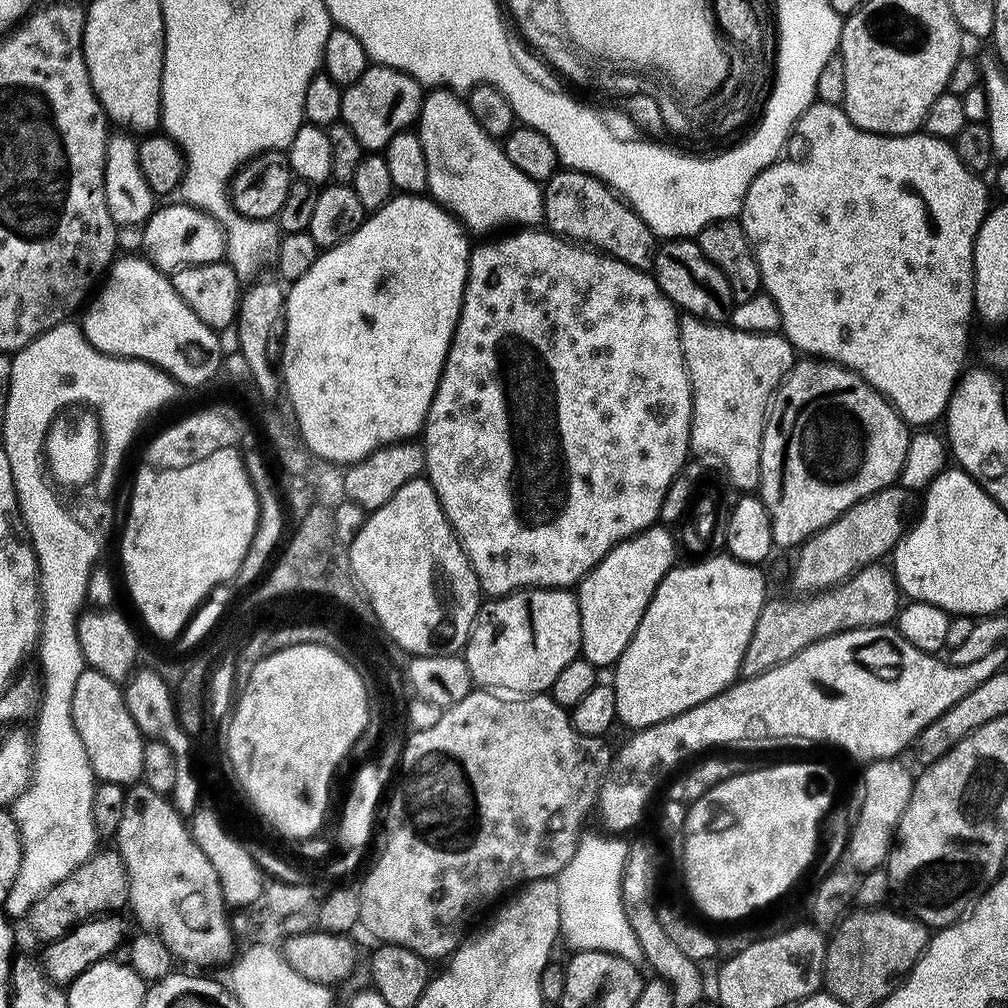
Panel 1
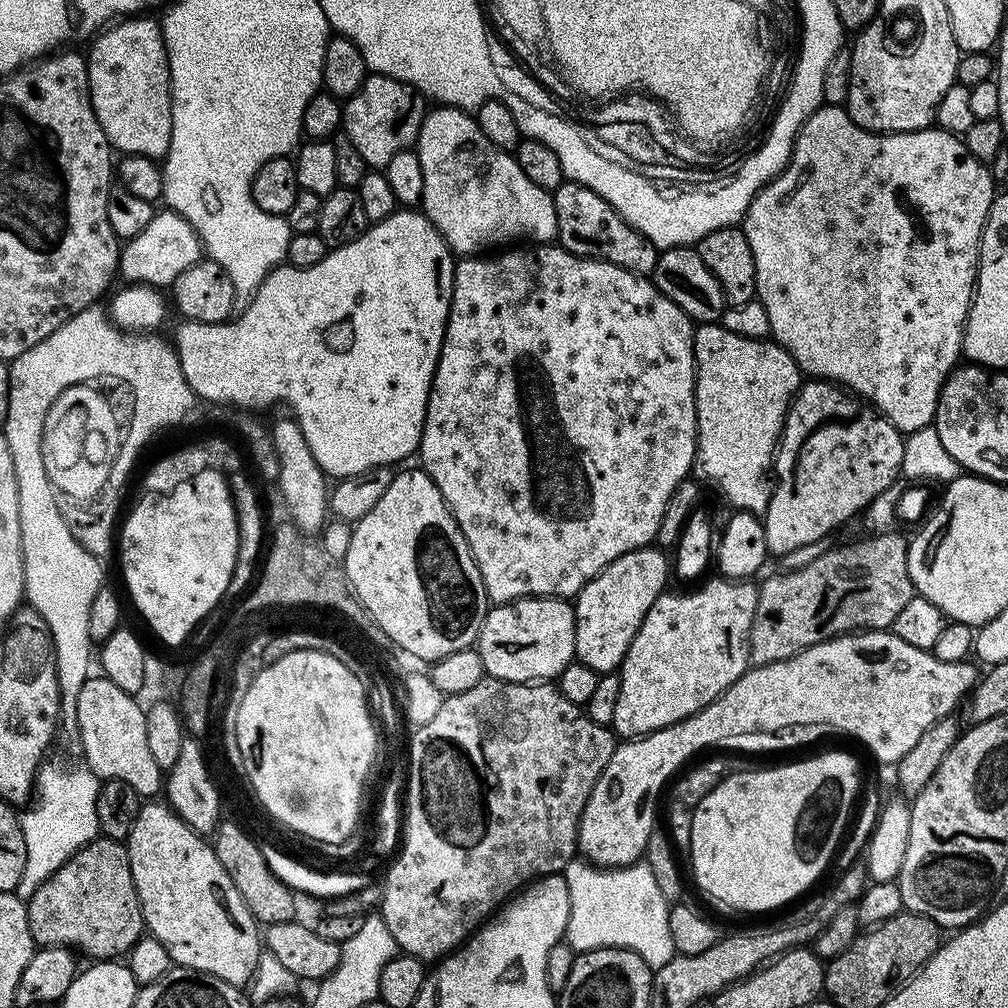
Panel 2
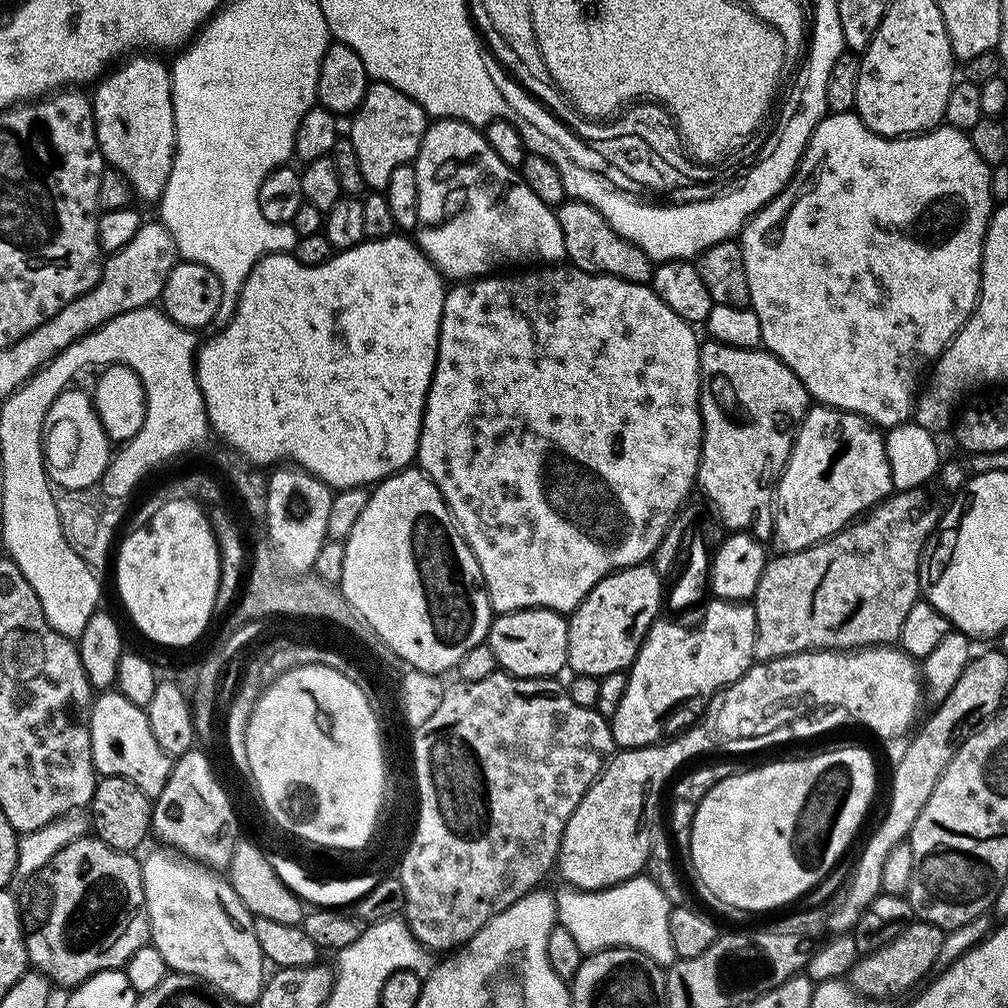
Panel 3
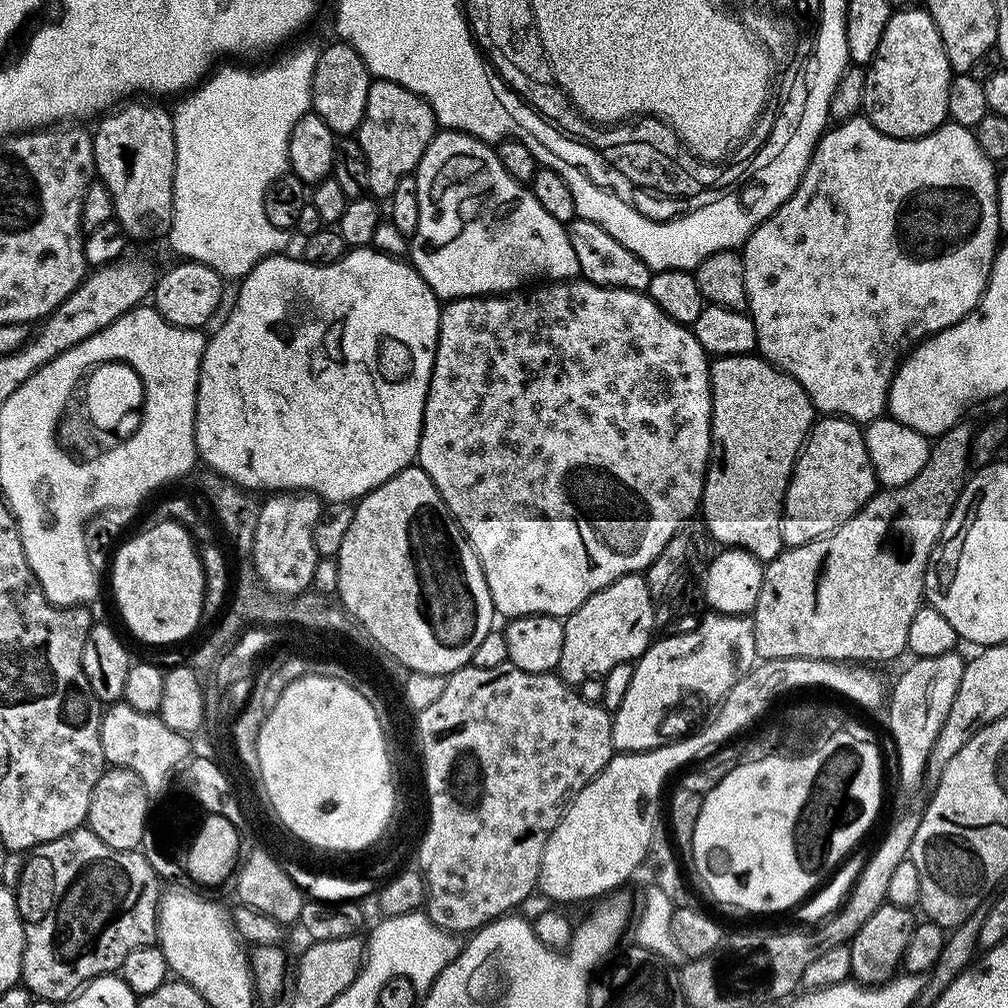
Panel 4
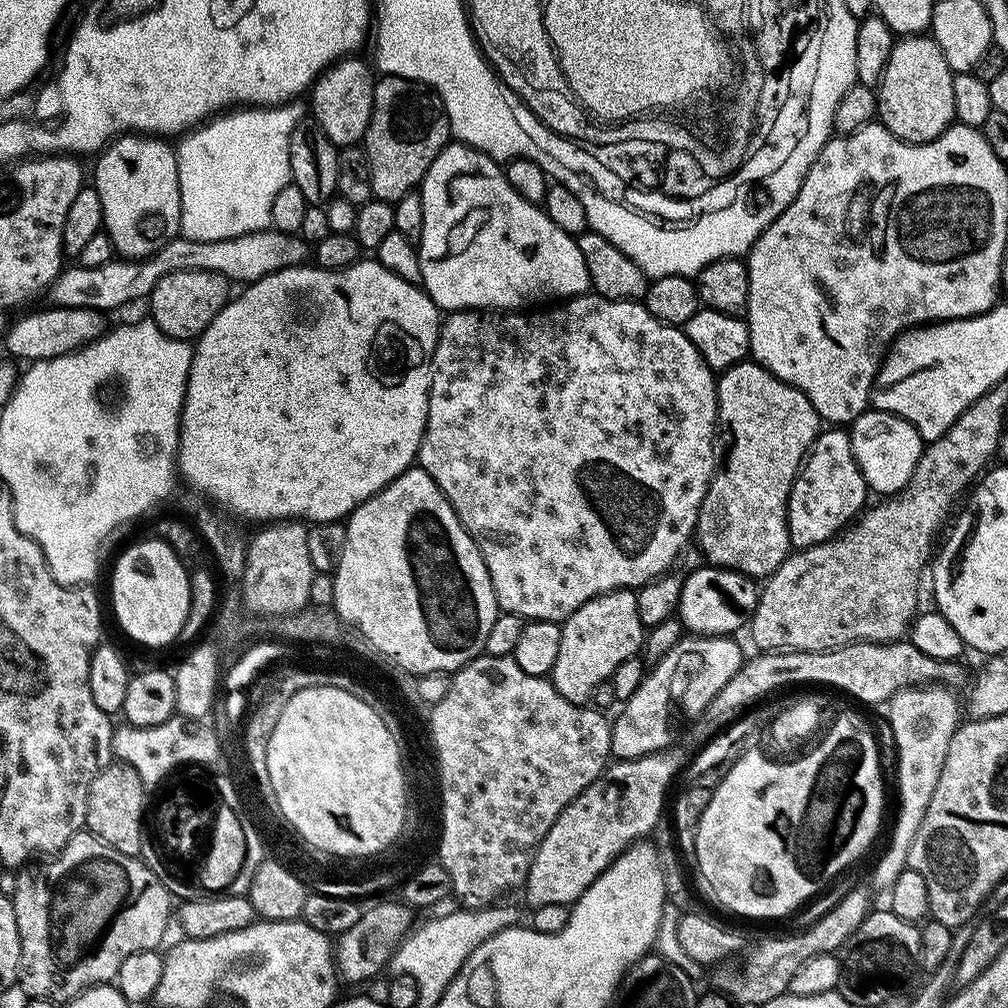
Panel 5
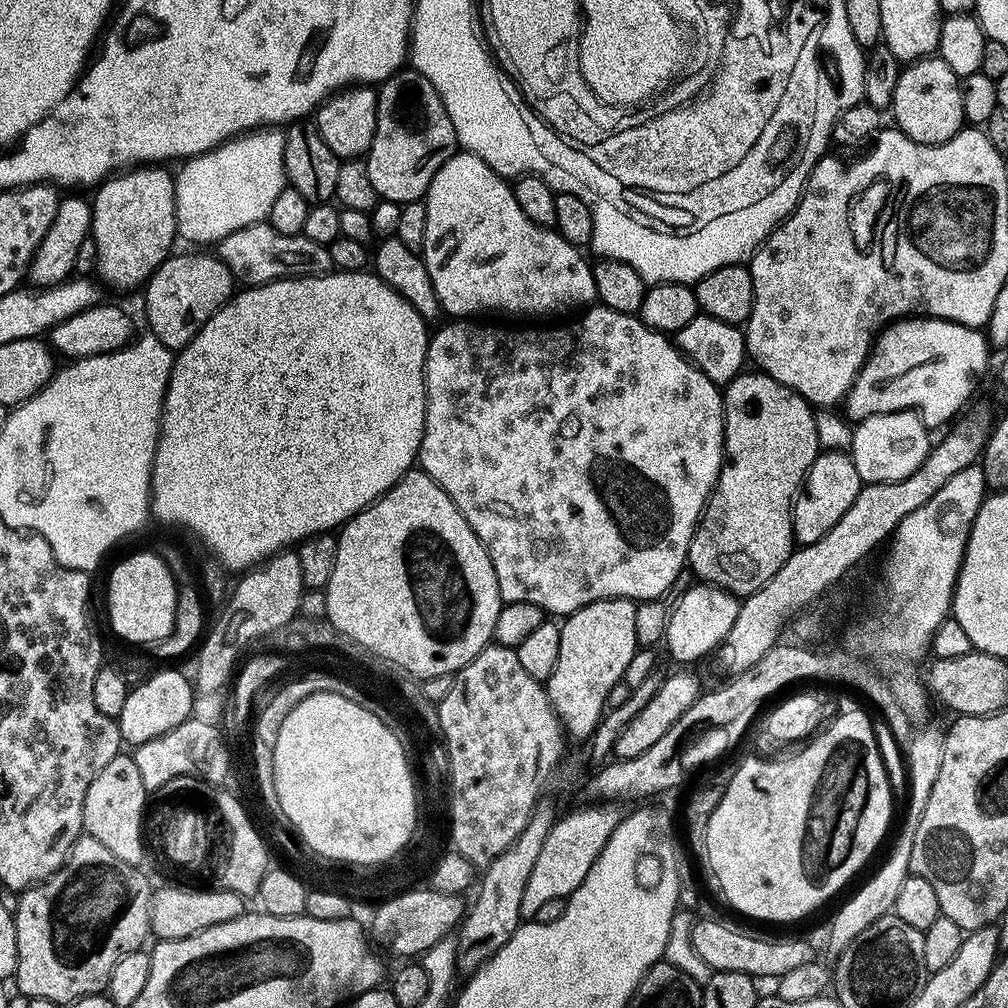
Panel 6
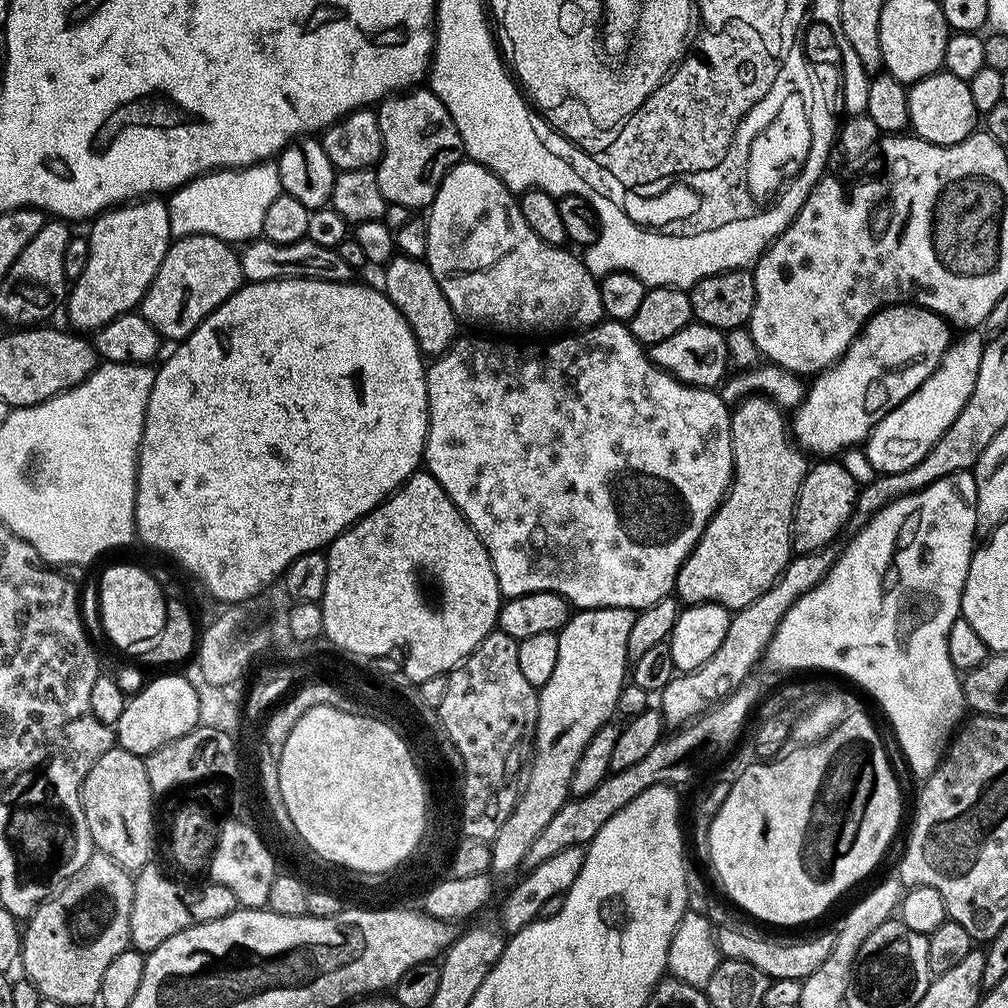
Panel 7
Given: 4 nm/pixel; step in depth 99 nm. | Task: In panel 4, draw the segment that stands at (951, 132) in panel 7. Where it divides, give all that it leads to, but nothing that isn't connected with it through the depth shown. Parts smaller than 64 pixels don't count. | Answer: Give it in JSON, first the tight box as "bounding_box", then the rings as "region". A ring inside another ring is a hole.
{"bounding_box":[863,6,953,140],"region":[[[923,6],[893,11],[882,42],[866,68],[863,115],[882,134],[899,140],[928,136],[948,120],[946,94],[950,94],[953,70],[942,46],[942,34]]]}

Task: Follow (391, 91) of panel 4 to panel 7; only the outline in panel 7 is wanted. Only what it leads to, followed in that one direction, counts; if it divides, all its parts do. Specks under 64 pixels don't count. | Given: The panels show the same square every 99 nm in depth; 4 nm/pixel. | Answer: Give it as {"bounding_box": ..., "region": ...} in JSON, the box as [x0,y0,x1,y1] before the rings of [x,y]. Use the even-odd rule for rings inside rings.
{"bounding_box":[374,86,465,210],"region":[[[416,86],[403,94],[393,94],[380,101],[378,111],[378,126],[382,130],[382,154],[380,163],[374,171],[378,178],[378,186],[384,199],[389,204],[401,204],[413,210],[427,209],[432,199],[438,194],[438,186],[442,186],[442,178],[456,164],[465,159],[464,143],[458,134],[458,126],[454,126],[454,118],[450,118],[450,110],[442,106],[442,102],[428,86]]]}

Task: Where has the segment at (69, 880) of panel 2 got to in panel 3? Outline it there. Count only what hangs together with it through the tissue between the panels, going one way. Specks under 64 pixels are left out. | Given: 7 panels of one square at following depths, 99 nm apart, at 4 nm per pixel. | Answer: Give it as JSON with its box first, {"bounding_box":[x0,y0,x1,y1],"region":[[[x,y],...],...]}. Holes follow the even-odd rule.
{"bounding_box":[22,834,149,990],"region":[[[85,834],[62,846],[32,877],[28,901],[22,904],[24,945],[29,965],[53,985],[71,990],[94,974],[123,969],[130,954],[149,943],[141,861],[136,858]]]}

